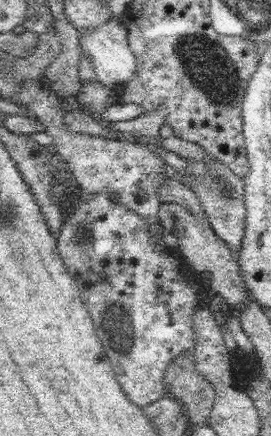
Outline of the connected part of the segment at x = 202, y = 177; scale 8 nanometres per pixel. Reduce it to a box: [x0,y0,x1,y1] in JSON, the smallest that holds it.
[181,154,246,260]

